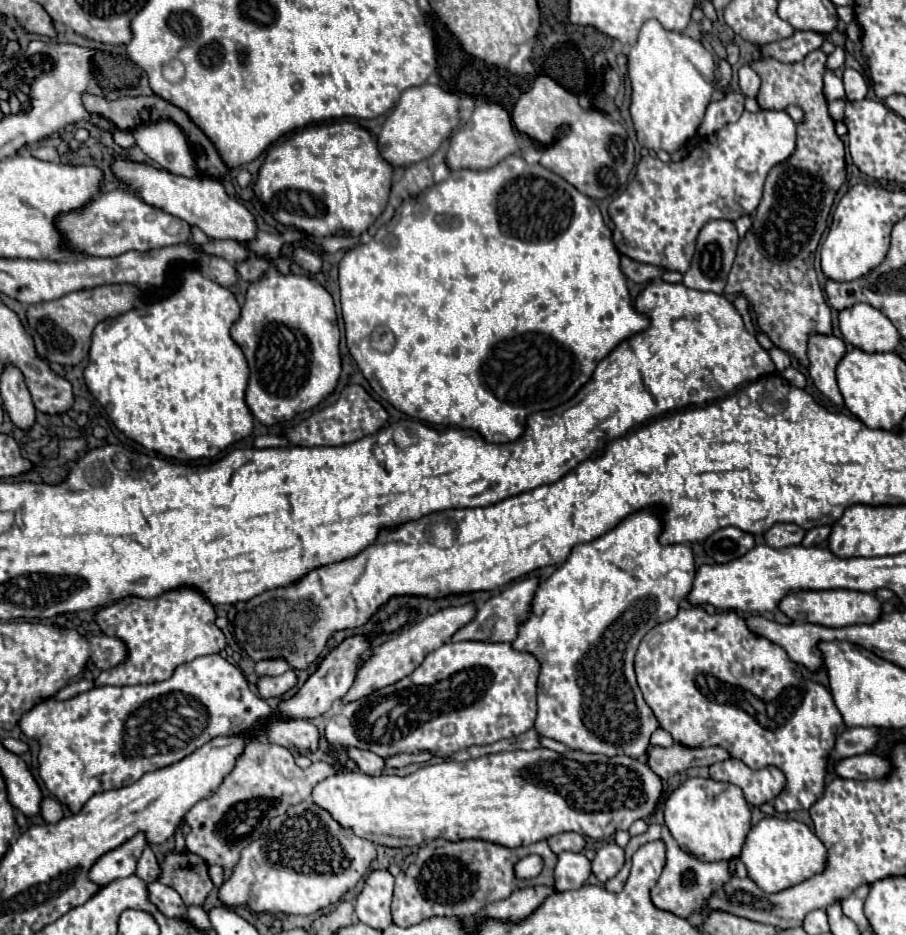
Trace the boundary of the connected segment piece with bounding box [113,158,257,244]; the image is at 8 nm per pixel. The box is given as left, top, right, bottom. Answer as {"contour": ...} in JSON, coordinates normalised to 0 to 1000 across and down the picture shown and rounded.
{"contour":[[[127,169],[125,173],[127,186],[162,218],[173,220],[195,233],[202,233],[211,242],[222,244],[231,255],[237,257],[259,257],[259,259],[277,259],[284,252],[284,240],[277,227],[264,218],[262,214],[253,212],[248,207],[248,201],[244,195],[231,188],[217,188],[217,190],[204,190],[195,188],[175,180],[167,180],[162,175],[142,173],[136,169]]]}

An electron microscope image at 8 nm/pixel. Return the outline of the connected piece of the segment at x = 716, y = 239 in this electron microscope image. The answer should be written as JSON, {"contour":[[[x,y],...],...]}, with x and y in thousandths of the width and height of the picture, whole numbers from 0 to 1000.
{"contour":[[[805,235],[780,237],[769,252],[767,272],[763,276],[763,287],[754,295],[754,304],[760,308],[767,308],[767,310],[785,310],[785,312],[798,314],[805,289],[809,287],[809,280],[811,280],[813,261],[816,261],[816,252],[813,252],[809,237],[805,237]]]}

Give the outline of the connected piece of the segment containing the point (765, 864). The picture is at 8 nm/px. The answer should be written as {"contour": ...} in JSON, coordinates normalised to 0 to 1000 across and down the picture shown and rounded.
{"contour":[[[844,873],[836,883],[827,888],[816,918],[822,922],[827,939],[847,956],[873,950],[895,939],[897,935],[904,935],[913,926],[913,909],[900,890],[893,888],[893,883],[858,873]]]}

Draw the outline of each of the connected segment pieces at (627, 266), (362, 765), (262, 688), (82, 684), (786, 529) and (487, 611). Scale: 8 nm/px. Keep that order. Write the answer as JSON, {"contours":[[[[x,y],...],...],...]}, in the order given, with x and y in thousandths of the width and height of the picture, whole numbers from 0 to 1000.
{"contours":[[[[685,274],[685,287],[690,291],[692,297],[696,297],[699,302],[716,302],[716,299],[725,299],[730,297],[732,289],[727,284],[716,284],[716,282],[710,282],[710,280],[699,280],[696,276],[690,276]]],[[[385,800],[383,802],[383,809],[387,813],[394,815],[396,824],[401,828],[407,828],[407,830],[414,830],[414,828],[421,828],[423,821],[425,821],[425,813],[412,804],[405,804],[405,802],[394,802],[394,800]]],[[[317,717],[315,721],[310,721],[306,725],[286,725],[284,727],[284,736],[290,747],[308,747],[315,740],[319,740],[321,736],[326,736],[326,732],[328,732],[328,723],[323,717]]],[[[88,726],[84,729],[75,732],[72,736],[67,737],[62,743],[63,749],[74,749],[84,744],[85,742],[95,740],[104,736],[104,729],[96,726]]],[[[855,560],[844,569],[844,580],[851,586],[869,586],[875,582],[884,582],[889,575],[889,567],[880,560]]],[[[582,618],[575,622],[568,622],[566,627],[562,627],[560,631],[551,633],[549,637],[540,640],[529,652],[526,659],[513,667],[511,672],[507,672],[498,687],[509,687],[509,684],[524,684],[524,687],[566,687],[568,678],[571,678],[571,670],[582,661],[584,657],[584,644],[591,635],[593,629],[593,618]]]]}

